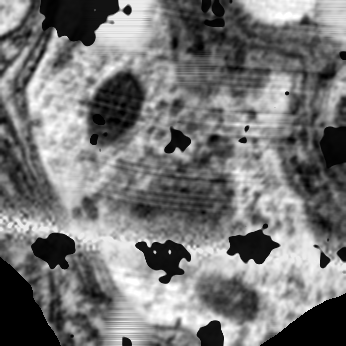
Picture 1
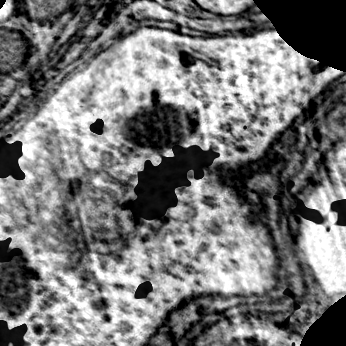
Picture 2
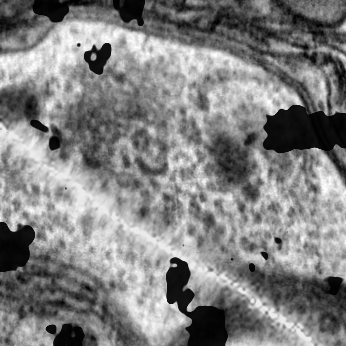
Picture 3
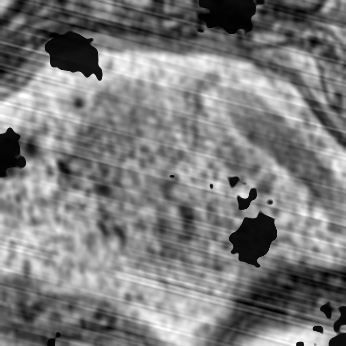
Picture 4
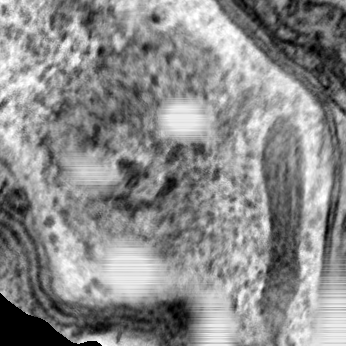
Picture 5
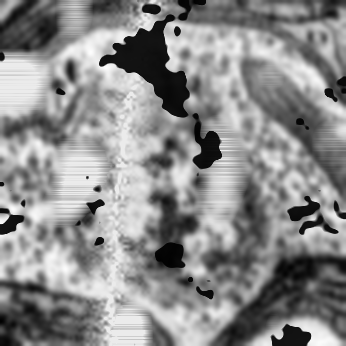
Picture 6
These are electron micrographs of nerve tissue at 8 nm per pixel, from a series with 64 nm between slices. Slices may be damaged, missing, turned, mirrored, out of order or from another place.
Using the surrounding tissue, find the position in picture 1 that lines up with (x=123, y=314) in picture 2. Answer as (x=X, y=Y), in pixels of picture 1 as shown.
(x=279, y=208)

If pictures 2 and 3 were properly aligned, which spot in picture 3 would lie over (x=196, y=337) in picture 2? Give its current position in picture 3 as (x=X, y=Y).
(x=73, y=294)

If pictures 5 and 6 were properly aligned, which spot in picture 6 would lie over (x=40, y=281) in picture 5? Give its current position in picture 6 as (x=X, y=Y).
(x=172, y=345)

